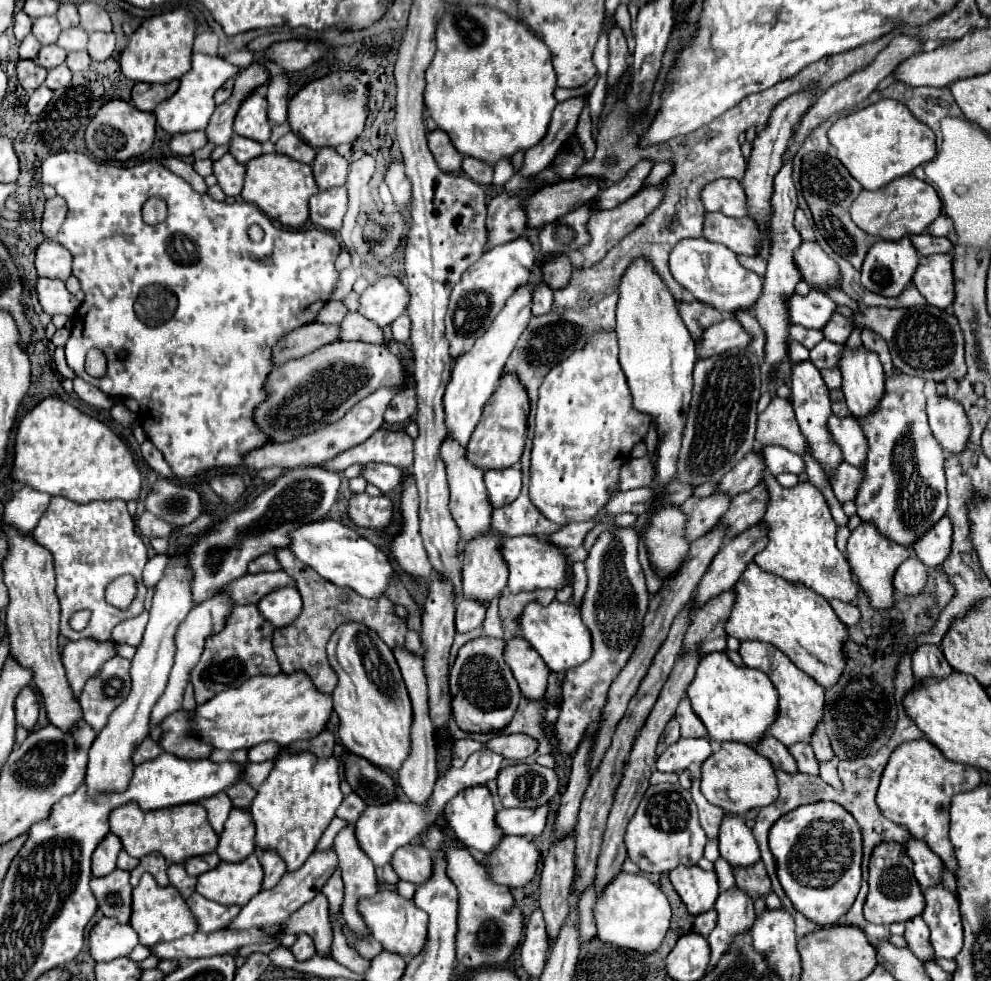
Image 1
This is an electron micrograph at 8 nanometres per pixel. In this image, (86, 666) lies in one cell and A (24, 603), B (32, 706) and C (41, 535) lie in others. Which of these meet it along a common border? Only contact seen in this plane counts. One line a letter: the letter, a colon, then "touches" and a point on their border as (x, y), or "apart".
A: touches (65, 675)
B: apart
C: touches (89, 638)

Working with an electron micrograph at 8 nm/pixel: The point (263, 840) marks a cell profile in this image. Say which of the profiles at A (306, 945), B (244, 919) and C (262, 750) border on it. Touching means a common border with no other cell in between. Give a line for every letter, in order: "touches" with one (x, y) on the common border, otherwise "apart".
A: apart
B: touches (303, 863)
C: touches (277, 753)

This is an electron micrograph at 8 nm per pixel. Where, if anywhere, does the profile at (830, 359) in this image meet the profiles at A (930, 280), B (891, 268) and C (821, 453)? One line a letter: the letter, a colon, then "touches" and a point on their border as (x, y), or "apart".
A: apart
B: apart
C: touches (813, 364)

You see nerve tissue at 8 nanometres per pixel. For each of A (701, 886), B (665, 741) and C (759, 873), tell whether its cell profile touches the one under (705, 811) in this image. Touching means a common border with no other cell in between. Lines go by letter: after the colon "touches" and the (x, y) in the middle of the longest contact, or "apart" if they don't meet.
A: apart
B: apart
C: apart

